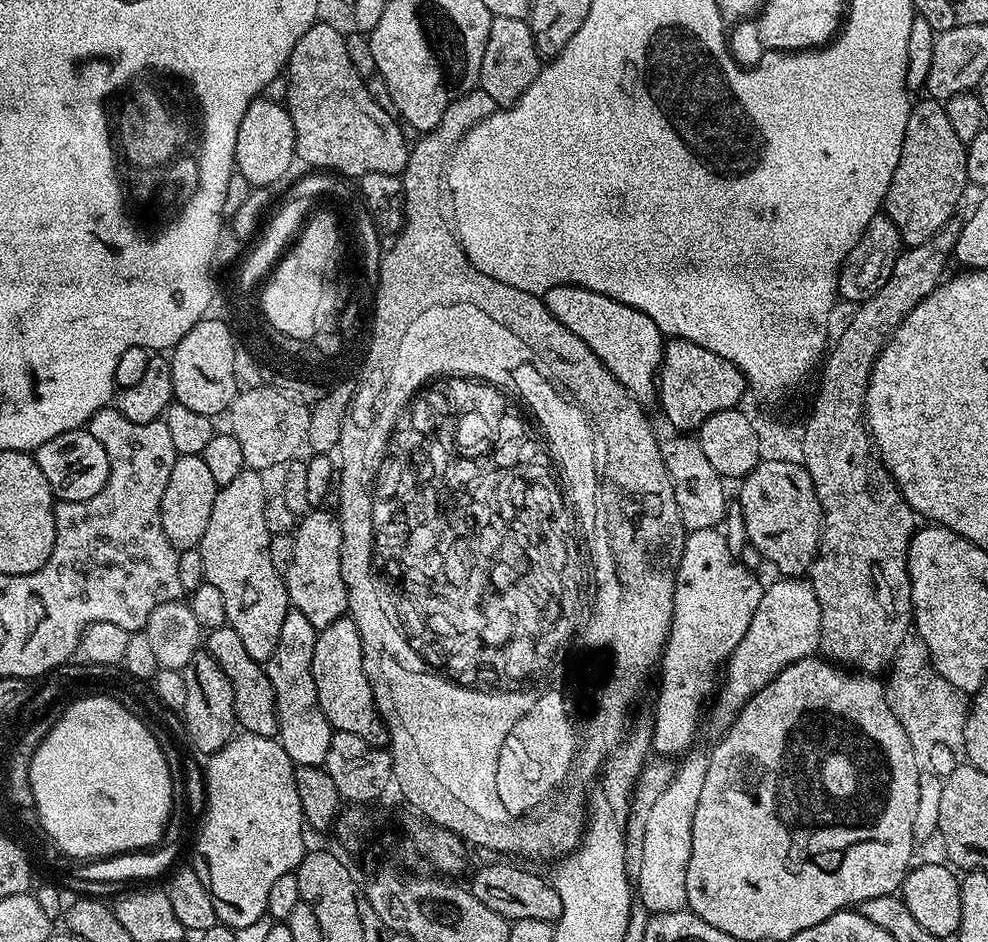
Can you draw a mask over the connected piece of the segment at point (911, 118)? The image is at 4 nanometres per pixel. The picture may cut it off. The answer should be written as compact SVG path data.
M923 98L908 109L902 154L894 166L894 178L884 195L883 211L894 222L901 241L913 248L936 236L955 216L956 207L969 187L966 174L968 149L954 134L943 103Z

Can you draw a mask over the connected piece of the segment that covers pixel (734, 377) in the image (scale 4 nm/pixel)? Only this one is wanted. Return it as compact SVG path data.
M669 339L665 343L658 373L658 405L672 430L680 434L695 433L710 414L737 407L744 392L746 396L746 381L734 362L726 362L726 358L718 358L718 354L694 342Z

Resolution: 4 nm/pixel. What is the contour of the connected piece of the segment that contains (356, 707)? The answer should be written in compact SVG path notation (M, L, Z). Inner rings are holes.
M340 616L334 622L330 622L330 626L317 631L312 669L314 686L318 686L318 702L322 706L322 714L326 714L333 729L337 732L358 734L358 738L366 738L366 742L377 746L383 745L386 740L386 729L376 708L372 687L364 673L362 642L358 626L354 626L351 616Z

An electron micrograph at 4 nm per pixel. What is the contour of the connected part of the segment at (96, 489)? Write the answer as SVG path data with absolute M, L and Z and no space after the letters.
M87 427L75 428L66 434L58 434L58 438L50 438L50 442L42 442L42 446L34 449L34 455L38 466L42 469L42 474L46 474L46 482L50 482L52 495L57 501L66 502L86 502L94 498L106 486L106 478L110 474L110 462L106 458L106 450L94 434L88 432Z

